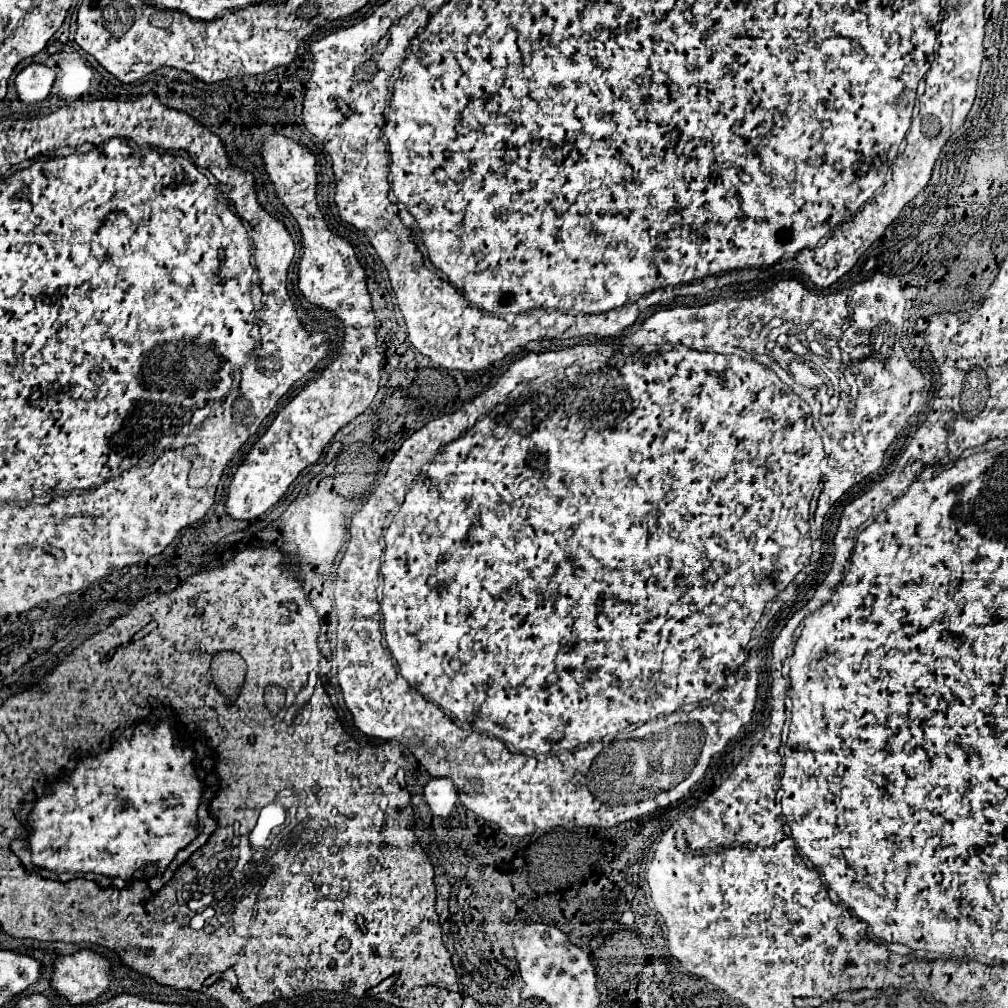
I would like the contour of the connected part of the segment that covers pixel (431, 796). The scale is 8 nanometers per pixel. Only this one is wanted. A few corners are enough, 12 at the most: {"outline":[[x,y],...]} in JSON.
{"outline":[[432,779],[422,795],[434,815],[448,817],[458,791],[450,779]]}

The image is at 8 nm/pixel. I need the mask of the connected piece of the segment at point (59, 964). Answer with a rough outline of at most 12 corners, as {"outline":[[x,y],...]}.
{"outline":[[88,949],[56,957],[50,989],[70,1005],[112,985],[110,961]]}

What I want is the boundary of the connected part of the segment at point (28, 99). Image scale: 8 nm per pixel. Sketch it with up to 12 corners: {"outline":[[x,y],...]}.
{"outline":[[32,63],[16,75],[18,99],[44,101],[56,75]]}

